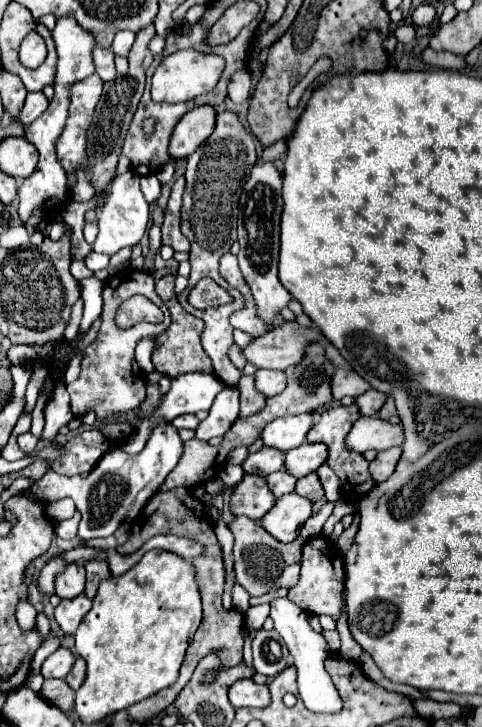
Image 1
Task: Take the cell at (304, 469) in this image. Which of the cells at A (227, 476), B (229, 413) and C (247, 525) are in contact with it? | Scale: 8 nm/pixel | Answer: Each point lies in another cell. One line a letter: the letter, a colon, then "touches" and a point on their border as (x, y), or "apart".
A: apart
B: apart
C: apart

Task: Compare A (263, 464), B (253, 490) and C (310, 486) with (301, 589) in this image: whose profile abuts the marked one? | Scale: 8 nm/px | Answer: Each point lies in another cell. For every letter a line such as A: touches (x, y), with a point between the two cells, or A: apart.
A: apart
B: apart
C: apart

